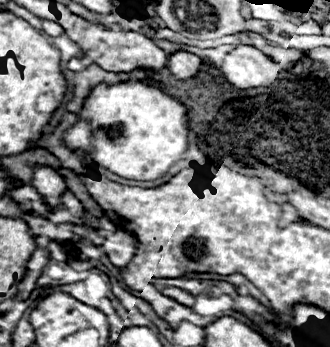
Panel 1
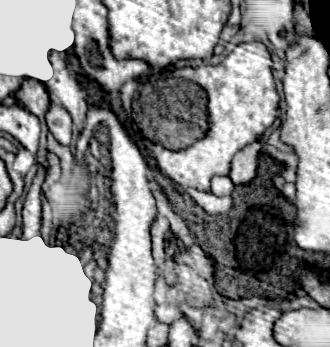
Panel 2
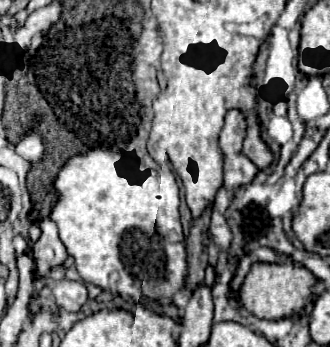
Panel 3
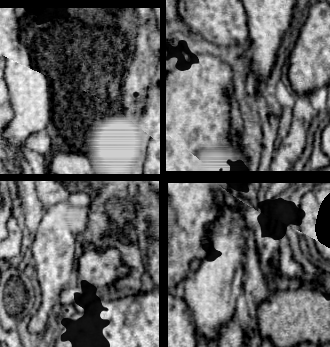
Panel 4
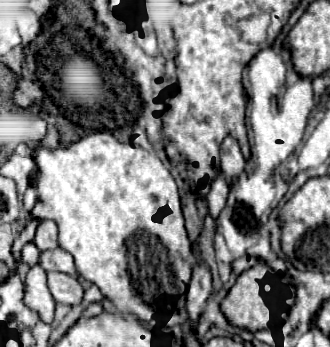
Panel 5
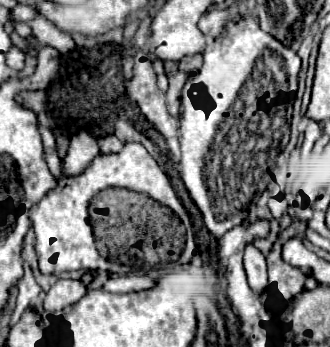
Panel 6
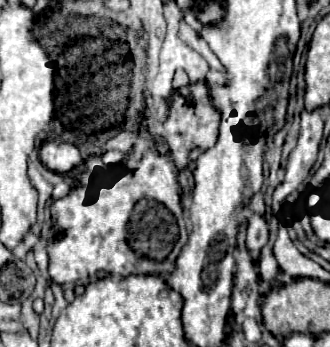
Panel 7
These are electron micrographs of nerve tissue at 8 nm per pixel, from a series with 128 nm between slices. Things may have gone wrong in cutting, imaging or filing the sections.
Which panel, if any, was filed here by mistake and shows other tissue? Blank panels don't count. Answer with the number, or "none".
none

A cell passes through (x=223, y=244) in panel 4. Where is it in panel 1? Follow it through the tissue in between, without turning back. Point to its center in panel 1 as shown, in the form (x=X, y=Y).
(x=48, y=183)

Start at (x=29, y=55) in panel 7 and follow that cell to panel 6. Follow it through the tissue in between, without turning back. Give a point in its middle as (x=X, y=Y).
(x=11, y=176)

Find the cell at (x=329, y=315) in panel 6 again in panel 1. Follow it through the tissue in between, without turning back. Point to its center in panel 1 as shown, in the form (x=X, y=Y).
(x=4, y=247)

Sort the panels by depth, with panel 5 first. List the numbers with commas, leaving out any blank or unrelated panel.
5, 3, 1, 4, 7, 2, 6

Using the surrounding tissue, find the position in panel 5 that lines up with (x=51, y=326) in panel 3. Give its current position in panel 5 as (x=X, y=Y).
(x=53, y=318)

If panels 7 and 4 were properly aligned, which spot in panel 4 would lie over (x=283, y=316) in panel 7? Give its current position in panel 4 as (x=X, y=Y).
(x=293, y=330)

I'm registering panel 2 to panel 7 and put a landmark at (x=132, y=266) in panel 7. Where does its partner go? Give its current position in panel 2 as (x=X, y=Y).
(x=174, y=76)

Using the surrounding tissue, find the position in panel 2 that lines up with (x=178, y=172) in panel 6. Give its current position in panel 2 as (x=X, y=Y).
(x=153, y=178)

